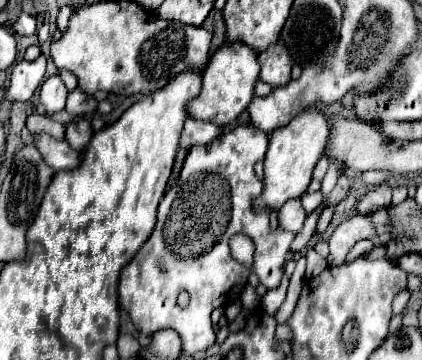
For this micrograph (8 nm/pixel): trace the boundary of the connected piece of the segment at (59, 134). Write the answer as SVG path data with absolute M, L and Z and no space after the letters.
M32 114L32 116L28 116L26 126L28 126L28 130L32 134L50 134L54 138L64 138L64 130L66 130L64 124L54 122L46 114Z

